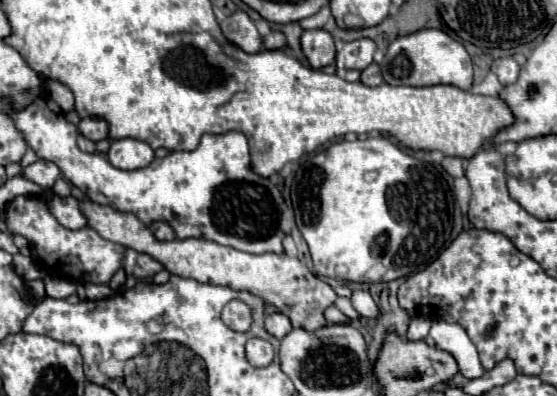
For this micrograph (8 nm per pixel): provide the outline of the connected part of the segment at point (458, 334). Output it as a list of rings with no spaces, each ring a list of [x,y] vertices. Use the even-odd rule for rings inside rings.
[[[434,320],[426,342],[430,346],[436,346],[436,348],[450,352],[456,358],[456,362],[460,366],[460,374],[464,378],[472,380],[472,378],[480,378],[484,374],[476,346],[470,342],[466,330],[460,324]]]

